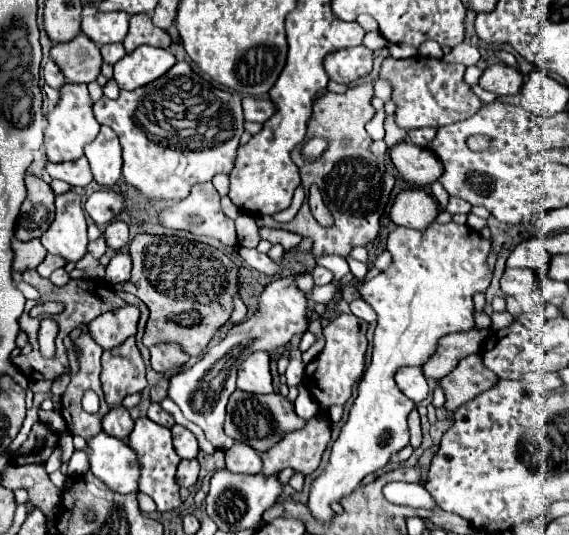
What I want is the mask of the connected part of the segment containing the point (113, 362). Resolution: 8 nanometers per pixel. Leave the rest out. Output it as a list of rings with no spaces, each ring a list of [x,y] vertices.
[[[135,338],[125,340],[123,346],[103,352],[101,366],[103,366],[101,382],[103,382],[105,402],[111,408],[121,406],[125,396],[141,392],[147,386],[145,364],[135,346]]]

